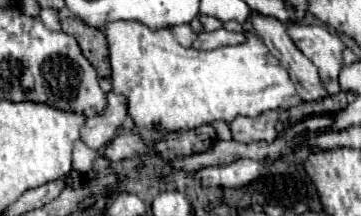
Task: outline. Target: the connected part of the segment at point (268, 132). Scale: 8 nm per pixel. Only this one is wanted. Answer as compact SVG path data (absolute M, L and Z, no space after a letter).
M265 111L259 117L237 117L229 123L231 135L235 141L251 143L251 141L273 141L277 137L275 131L277 123L277 111Z

